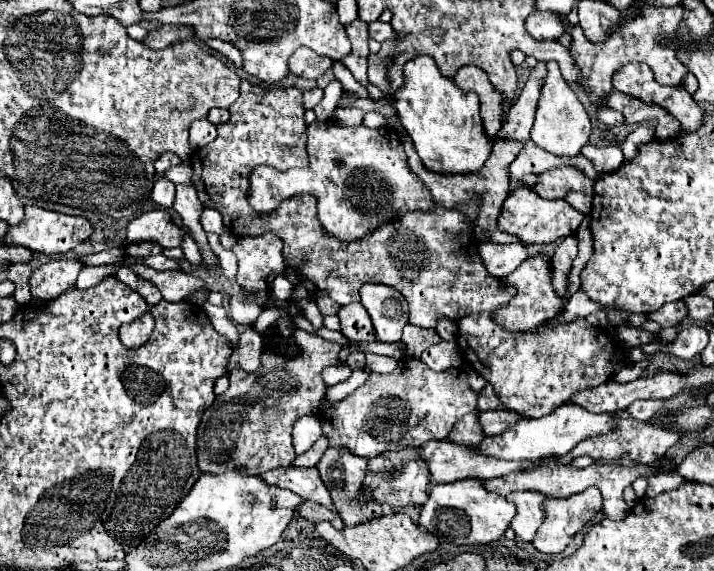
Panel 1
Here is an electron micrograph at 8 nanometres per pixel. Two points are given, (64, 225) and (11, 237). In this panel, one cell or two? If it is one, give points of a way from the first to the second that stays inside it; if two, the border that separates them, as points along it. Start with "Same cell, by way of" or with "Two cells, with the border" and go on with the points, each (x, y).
Same cell, by way of (61, 233)

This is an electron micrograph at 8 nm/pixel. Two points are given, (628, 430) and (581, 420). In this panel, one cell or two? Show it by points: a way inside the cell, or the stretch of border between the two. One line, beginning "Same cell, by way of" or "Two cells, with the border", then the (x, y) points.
Two cells, with the border (551, 458), (555, 455), (563, 456), (570, 453), (586, 438), (614, 432), (619, 426), (617, 413)

